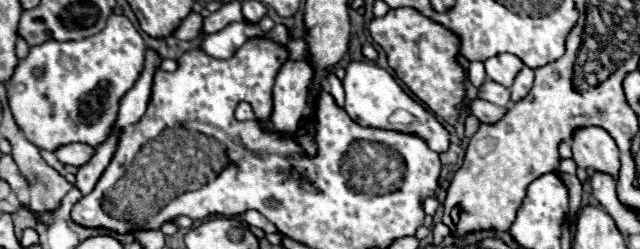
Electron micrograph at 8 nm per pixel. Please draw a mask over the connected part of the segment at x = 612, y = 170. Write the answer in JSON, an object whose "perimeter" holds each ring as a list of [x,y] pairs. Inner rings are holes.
{"perimeter":[[[584,127],[572,133],[572,159],[578,167],[592,167],[618,177],[620,151],[616,141],[600,127]]]}

